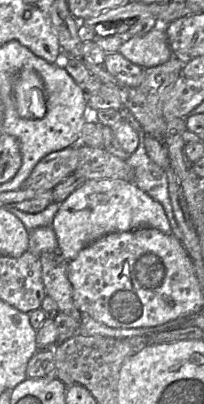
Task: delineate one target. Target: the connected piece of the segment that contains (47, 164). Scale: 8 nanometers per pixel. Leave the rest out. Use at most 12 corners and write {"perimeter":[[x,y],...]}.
{"perimeter":[[77,145],[51,152],[21,189],[51,190],[74,173]]}

